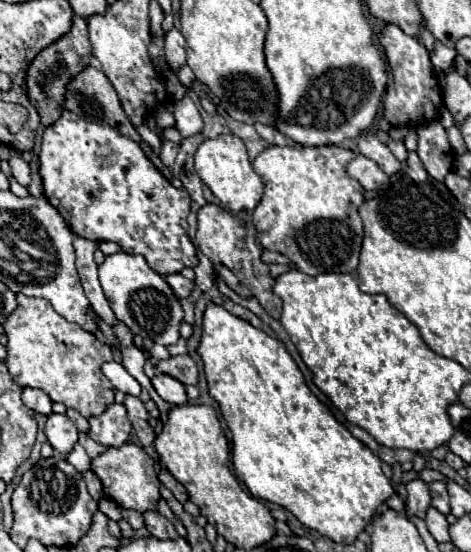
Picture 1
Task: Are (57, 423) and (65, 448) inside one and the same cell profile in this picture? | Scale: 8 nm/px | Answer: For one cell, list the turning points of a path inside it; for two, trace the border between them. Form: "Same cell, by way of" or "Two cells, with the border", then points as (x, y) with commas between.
Same cell, by way of (61, 436)

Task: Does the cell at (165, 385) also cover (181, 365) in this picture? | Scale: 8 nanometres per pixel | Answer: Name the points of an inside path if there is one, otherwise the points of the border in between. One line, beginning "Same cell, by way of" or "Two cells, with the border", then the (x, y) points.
Two cells, with the border (151, 379), (155, 376), (167, 375), (175, 378), (175, 380), (179, 380), (186, 387)

